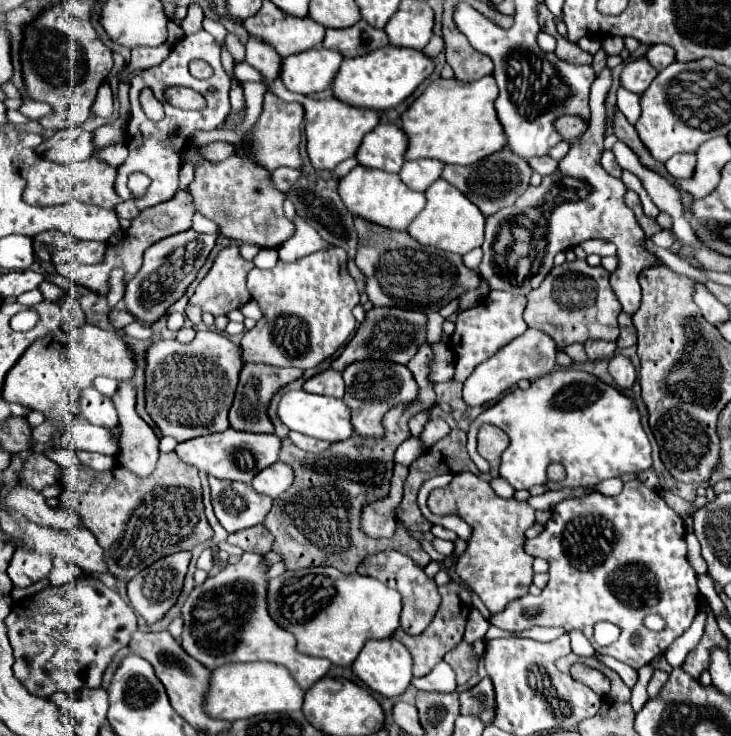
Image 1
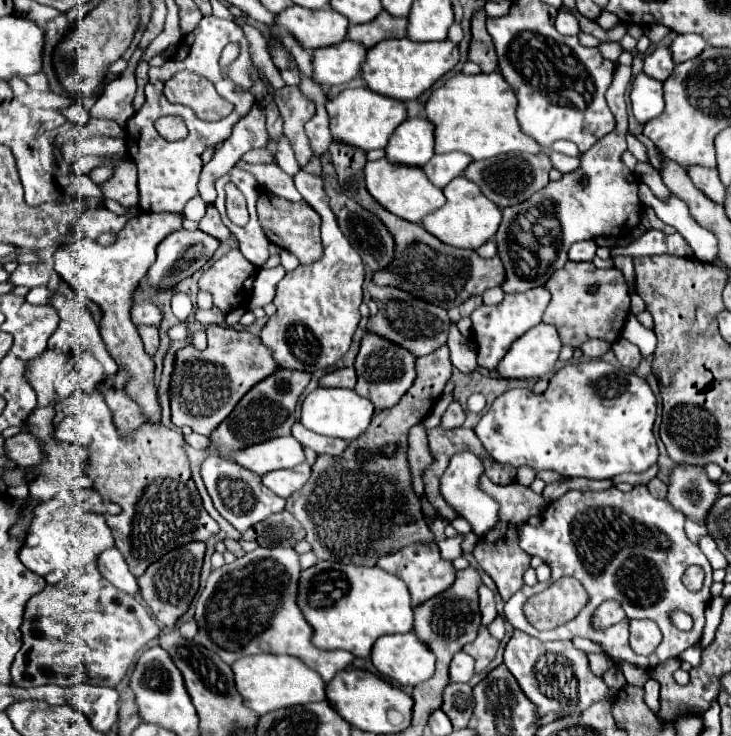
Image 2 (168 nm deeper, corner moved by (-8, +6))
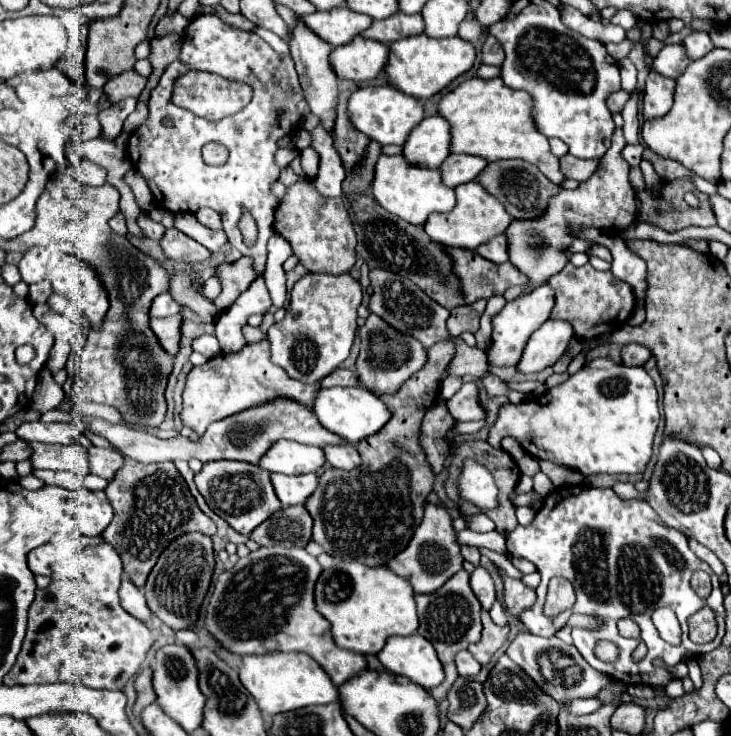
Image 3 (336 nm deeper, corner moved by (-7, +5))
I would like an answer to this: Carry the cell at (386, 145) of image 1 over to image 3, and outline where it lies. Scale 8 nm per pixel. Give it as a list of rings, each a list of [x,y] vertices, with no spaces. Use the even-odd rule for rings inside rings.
[[[443,116],[425,118],[409,136],[403,148],[403,156],[409,164],[439,168],[449,156],[451,126]]]

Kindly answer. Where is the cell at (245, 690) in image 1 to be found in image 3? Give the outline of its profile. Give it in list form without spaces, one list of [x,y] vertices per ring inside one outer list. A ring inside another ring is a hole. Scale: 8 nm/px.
[[[267,652],[243,656],[239,666],[239,680],[253,694],[261,712],[269,716],[313,704],[339,702],[339,690],[329,680],[325,670],[313,658],[301,652]]]

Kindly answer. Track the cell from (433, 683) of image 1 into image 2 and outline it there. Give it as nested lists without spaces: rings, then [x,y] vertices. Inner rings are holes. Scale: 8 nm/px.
[[[456,653],[450,663],[450,683],[468,683],[474,675],[474,659],[466,653]]]

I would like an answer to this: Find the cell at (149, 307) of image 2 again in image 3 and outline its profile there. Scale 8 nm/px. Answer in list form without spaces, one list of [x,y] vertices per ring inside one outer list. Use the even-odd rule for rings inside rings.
[[[169,292],[157,296],[151,304],[151,316],[175,316],[181,312],[181,306],[171,298]]]

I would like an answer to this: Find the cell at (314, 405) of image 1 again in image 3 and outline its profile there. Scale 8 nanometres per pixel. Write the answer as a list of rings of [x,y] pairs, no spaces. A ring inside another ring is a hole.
[[[363,386],[321,388],[317,394],[313,412],[327,430],[349,440],[351,444],[357,444],[359,440],[363,440],[371,434],[377,434],[377,430],[381,430],[381,426],[385,426],[385,422],[389,422],[389,418],[391,418],[391,410],[381,402],[381,398],[377,394],[373,394],[371,390],[363,390]]]

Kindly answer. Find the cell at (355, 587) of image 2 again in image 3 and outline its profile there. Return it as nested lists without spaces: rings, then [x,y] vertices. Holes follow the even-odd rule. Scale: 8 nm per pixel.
[[[339,562],[319,576],[315,602],[317,610],[331,622],[337,646],[359,654],[379,654],[389,636],[409,636],[419,628],[411,584],[387,566],[369,568],[359,562]]]

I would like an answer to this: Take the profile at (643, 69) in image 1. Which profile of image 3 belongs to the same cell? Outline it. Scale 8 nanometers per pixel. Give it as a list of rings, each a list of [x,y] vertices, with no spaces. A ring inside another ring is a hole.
[[[669,44],[665,46],[653,62],[653,70],[663,74],[665,78],[679,78],[685,68],[689,66],[689,56],[685,54],[683,44]]]

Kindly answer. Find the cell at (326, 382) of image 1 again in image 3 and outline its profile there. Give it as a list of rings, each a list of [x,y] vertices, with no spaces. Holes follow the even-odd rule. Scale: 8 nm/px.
[[[337,368],[333,374],[329,374],[329,376],[321,382],[321,388],[333,388],[333,386],[357,386],[357,384],[359,384],[357,372],[345,370],[345,368]]]

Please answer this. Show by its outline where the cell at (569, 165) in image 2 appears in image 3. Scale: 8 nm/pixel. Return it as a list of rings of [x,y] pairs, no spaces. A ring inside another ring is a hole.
[[[565,154],[561,158],[561,172],[567,178],[577,180],[577,182],[589,180],[595,174],[597,166],[599,166],[599,160],[579,160],[579,158],[573,158],[571,154]]]

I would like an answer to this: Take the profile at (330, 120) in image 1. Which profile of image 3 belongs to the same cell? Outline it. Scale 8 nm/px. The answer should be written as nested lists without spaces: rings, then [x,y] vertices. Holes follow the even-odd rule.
[[[365,86],[351,94],[349,98],[349,116],[357,130],[367,134],[371,140],[377,140],[379,144],[403,144],[411,130],[425,118],[423,104],[397,90],[395,86]]]

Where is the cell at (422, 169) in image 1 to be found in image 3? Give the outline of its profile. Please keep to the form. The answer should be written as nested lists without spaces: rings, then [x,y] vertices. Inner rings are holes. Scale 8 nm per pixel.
[[[449,154],[449,158],[443,162],[441,172],[443,172],[443,182],[449,188],[457,188],[459,184],[471,182],[481,174],[481,170],[489,162],[481,156],[471,156],[471,154]]]

